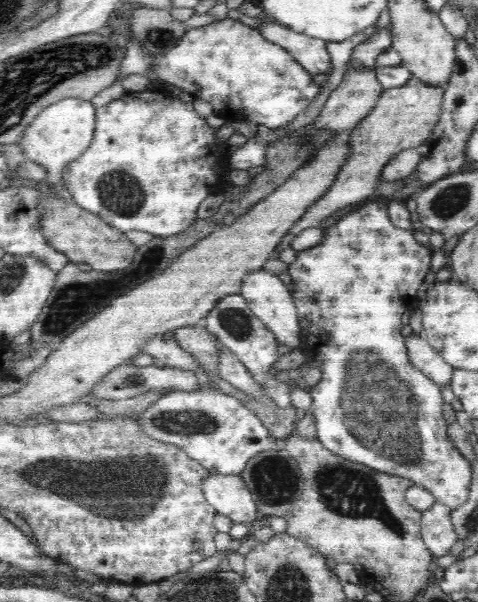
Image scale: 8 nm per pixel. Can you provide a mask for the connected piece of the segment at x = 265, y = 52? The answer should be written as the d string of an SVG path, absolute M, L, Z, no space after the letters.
M228 17L205 27L189 29L173 49L153 54L153 62L155 65L151 72L165 87L175 85L195 100L211 103L213 112L226 122L248 122L269 129L289 125L315 101L321 89L321 79L313 77L286 49L265 39L259 29Z

